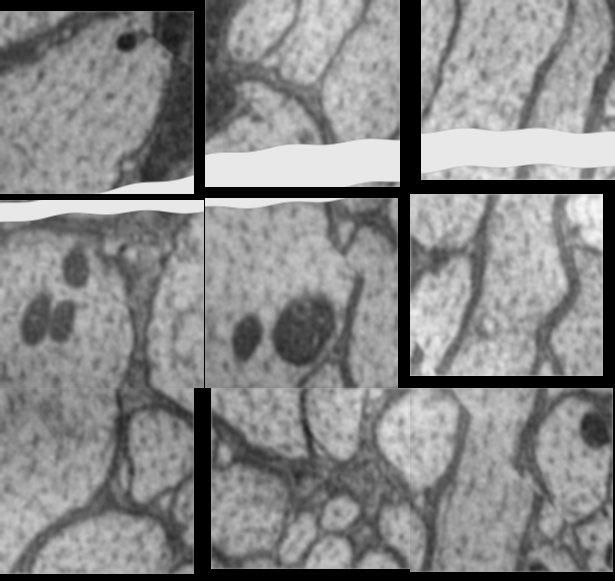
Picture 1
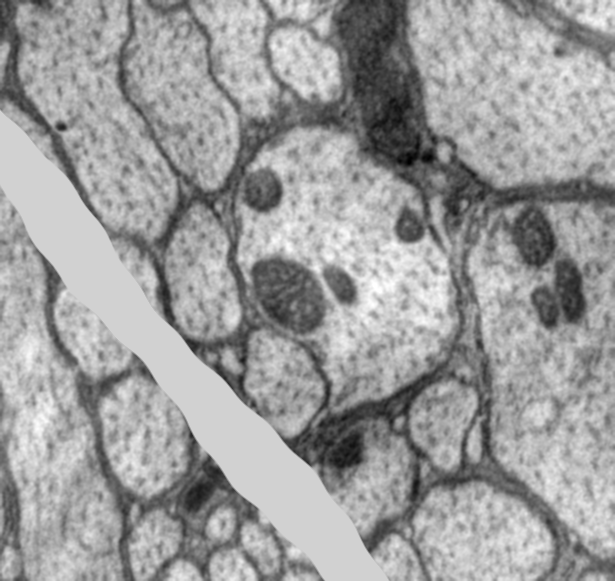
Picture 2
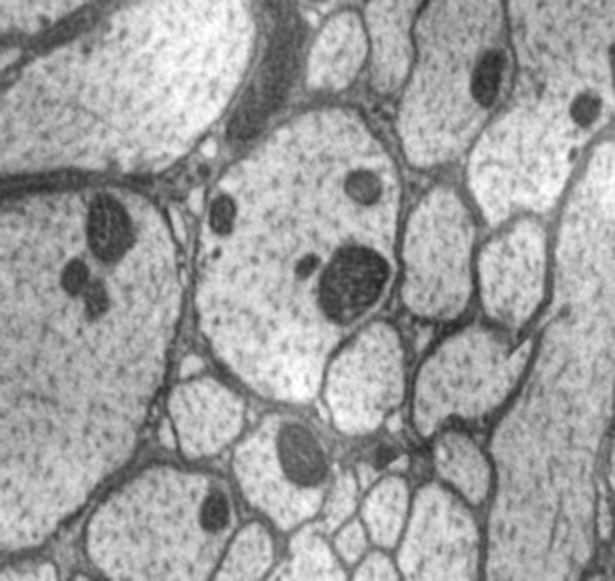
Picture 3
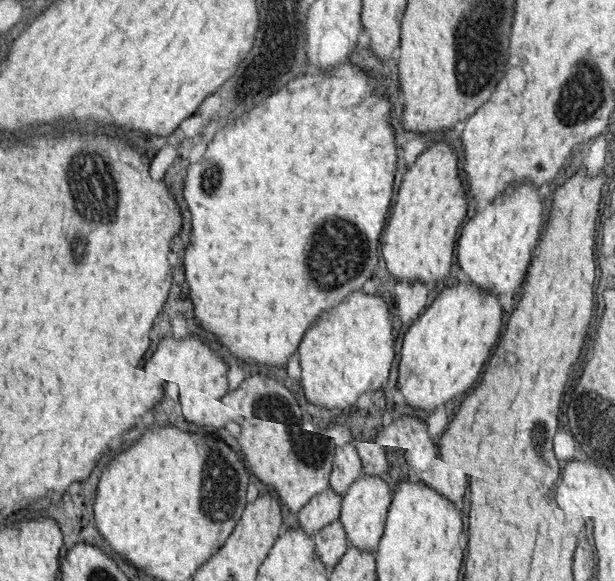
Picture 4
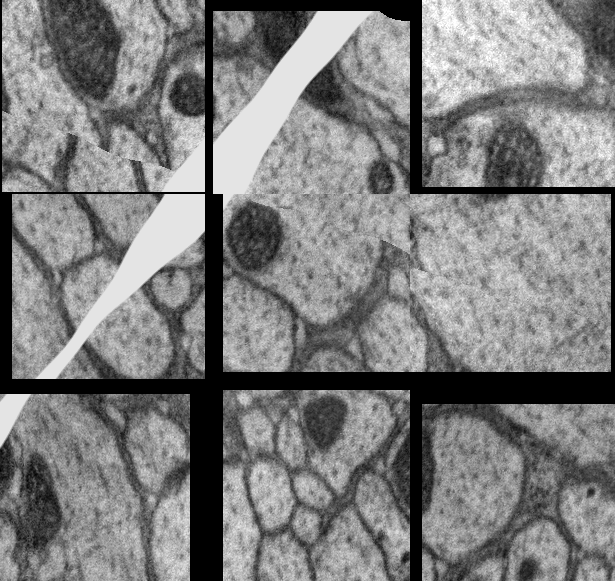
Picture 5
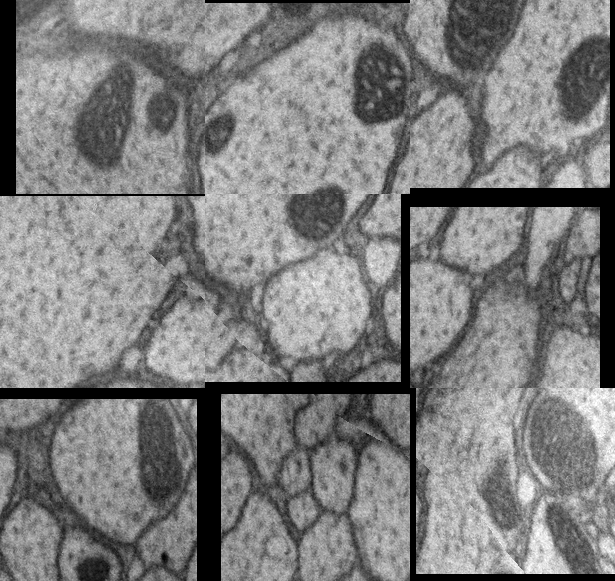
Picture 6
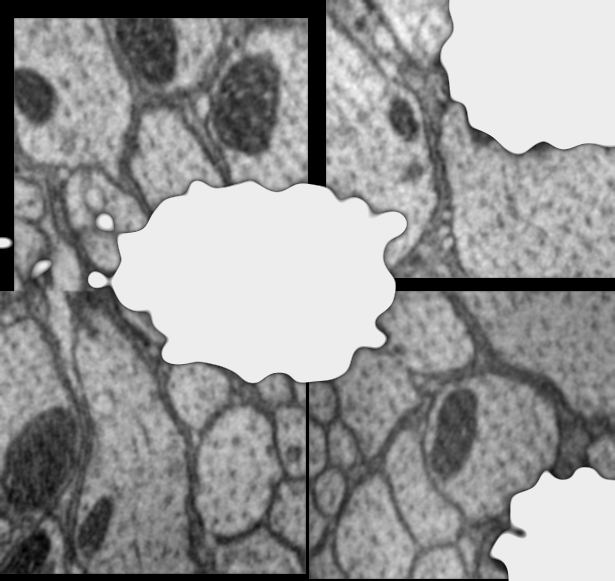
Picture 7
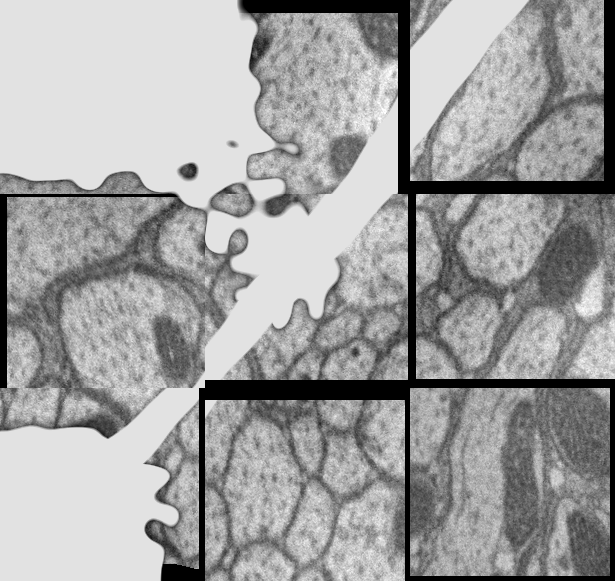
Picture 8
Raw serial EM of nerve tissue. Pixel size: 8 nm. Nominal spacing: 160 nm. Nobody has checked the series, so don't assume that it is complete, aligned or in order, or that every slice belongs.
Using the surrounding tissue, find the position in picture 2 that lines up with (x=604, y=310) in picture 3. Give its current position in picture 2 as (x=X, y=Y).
(x=22, y=354)

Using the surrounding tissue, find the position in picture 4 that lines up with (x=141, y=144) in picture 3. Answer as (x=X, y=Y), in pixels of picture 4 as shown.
(x=130, y=126)

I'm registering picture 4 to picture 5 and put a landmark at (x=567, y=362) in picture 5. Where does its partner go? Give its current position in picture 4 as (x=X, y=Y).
(x=32, y=404)

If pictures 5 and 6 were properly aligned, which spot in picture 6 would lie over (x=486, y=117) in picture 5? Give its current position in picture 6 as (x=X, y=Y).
(x=132, y=94)

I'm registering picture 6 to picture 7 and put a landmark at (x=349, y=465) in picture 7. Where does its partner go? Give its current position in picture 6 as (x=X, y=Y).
(x=283, y=467)

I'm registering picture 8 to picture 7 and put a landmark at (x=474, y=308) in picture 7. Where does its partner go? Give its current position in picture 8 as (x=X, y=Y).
(x=151, y=223)

